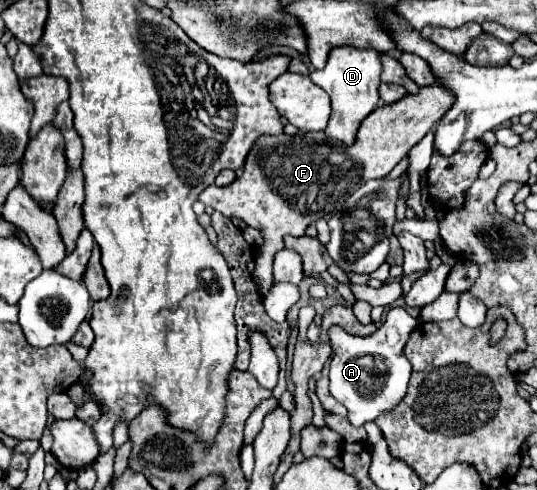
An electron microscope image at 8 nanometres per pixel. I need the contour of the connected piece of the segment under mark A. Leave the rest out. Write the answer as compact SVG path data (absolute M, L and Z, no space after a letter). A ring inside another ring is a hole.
M390 308L386 322L370 336L352 336L340 326L330 326L330 344L332 360L329 364L329 391L338 402L348 408L348 420L352 426L362 426L368 420L374 420L378 414L392 410L402 396L410 380L412 366L404 358L402 348L408 342L410 332L418 326L418 320L406 312L406 308Z

